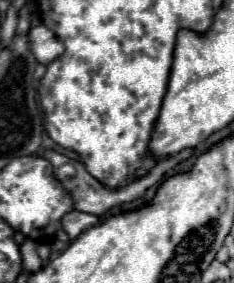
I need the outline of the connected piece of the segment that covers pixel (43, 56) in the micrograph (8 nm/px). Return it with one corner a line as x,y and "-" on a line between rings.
44,24
30,28
28,38
32,42
32,52
38,62
50,64
50,60
62,56
62,40
58,40
58,36
54,36
54,32
50,32
50,28
46,28

